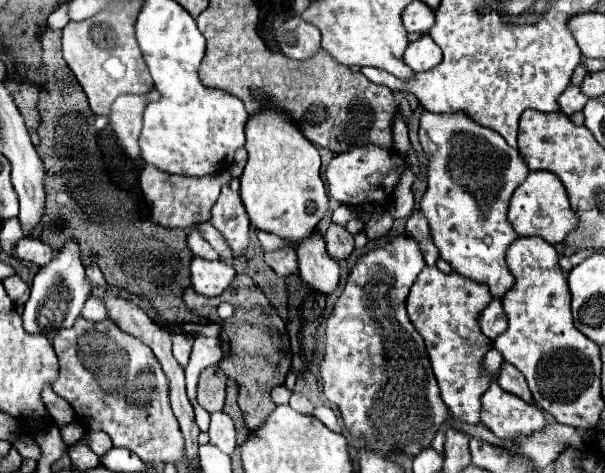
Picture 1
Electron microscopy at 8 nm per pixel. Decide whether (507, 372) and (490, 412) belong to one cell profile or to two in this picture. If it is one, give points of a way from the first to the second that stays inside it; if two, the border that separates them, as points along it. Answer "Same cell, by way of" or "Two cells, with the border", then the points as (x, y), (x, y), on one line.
Two cells, with the border (495, 380), (499, 383), (499, 386), (502, 386), (507, 392), (514, 394), (516, 397), (519, 396), (521, 400), (526, 400), (528, 403), (534, 403)

